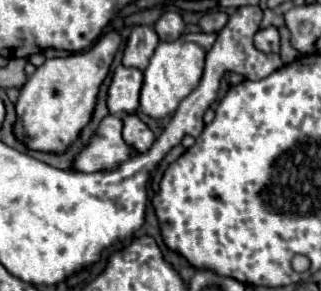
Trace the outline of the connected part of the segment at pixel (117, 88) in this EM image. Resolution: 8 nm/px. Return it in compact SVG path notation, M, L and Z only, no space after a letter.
M117 66L109 86L109 112L113 116L135 112L139 108L139 94L143 86L143 72L137 68Z

